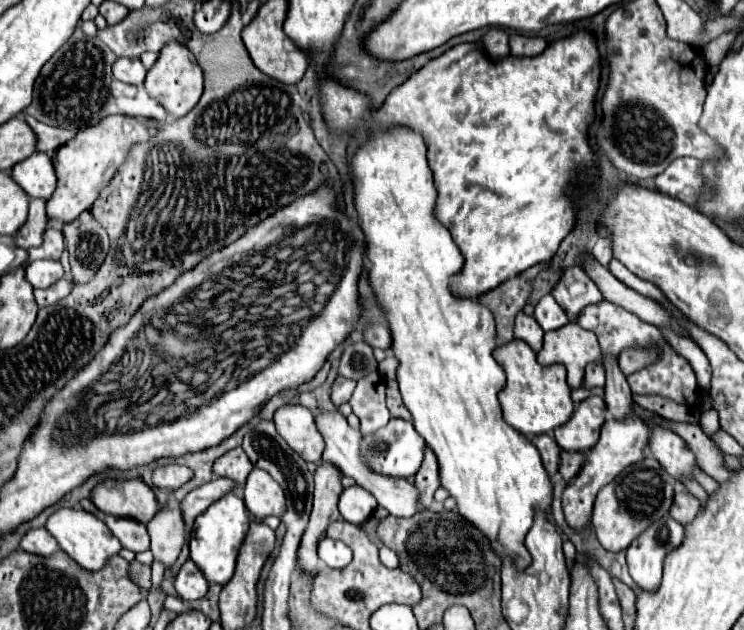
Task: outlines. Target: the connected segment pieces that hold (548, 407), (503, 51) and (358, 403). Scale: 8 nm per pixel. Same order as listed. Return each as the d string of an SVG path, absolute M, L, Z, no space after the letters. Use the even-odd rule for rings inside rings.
M512 339L510 343L500 345L494 351L494 359L502 363L500 367L506 371L506 387L500 393L500 403L504 419L512 429L516 429L524 437L534 437L540 433L554 431L554 427L560 427L570 419L574 403L570 399L564 365L542 367L536 361L536 353L530 349L530 345L520 339Z
M490 29L484 35L484 49L490 57L506 57L508 55L508 33L504 29Z
M372 371L368 377L358 381L356 391L348 403L358 415L360 431L364 435L374 433L390 421L390 413L384 401L384 379L378 375L378 371Z

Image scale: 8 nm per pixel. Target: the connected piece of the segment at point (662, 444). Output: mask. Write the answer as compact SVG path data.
M656 429L650 437L650 453L660 461L660 465L678 481L682 475L692 477L692 467L696 465L694 453L686 447L684 439L668 429Z

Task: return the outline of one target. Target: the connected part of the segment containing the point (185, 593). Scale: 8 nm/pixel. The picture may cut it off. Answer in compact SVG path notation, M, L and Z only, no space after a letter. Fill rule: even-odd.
M188 559L178 571L174 587L176 587L176 593L180 595L182 601L194 601L194 599L202 599L206 595L208 581L198 571L198 567Z

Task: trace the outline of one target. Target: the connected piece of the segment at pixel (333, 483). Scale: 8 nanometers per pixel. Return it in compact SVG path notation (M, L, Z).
M320 461L314 471L314 507L310 513L310 523L302 535L300 549L298 549L298 565L304 565L304 569L314 575L318 571L318 553L316 545L324 537L328 525L336 519L340 519L338 513L338 499L342 493L342 473L334 465L328 465L326 461Z

